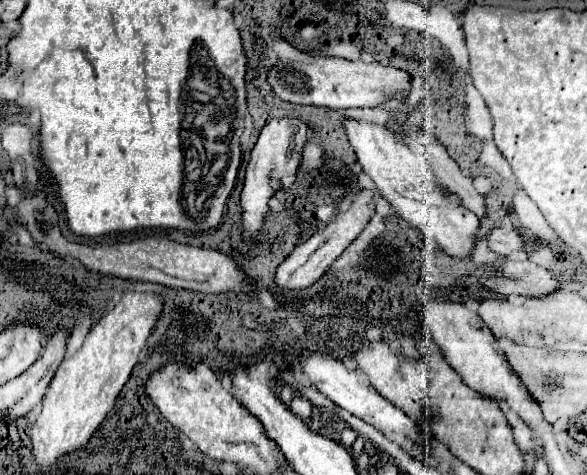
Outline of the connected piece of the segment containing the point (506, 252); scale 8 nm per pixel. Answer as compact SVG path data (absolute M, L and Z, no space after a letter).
M498 228L492 234L488 234L486 240L488 240L490 250L494 250L502 258L506 258L514 252L524 252L524 246L526 246L522 240L522 234L516 228L512 228L512 230Z

